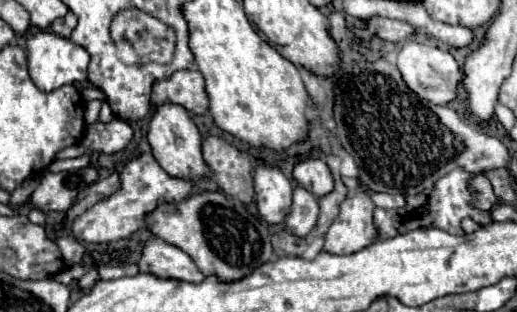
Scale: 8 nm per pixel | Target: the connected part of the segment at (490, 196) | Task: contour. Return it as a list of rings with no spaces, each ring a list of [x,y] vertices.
[[[478,173],[468,181],[468,189],[472,195],[472,207],[480,209],[480,211],[490,211],[496,203],[498,197],[492,191],[492,183],[486,177],[486,173]]]

